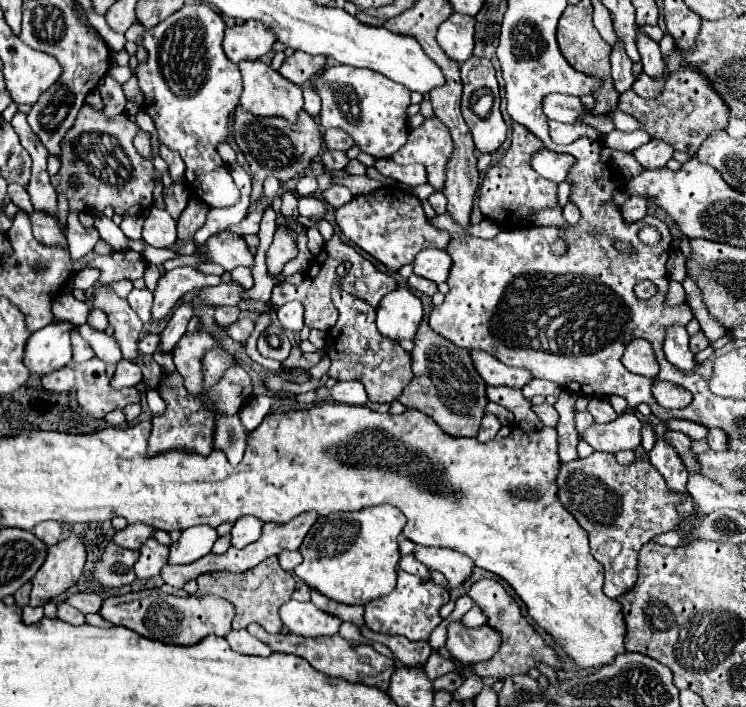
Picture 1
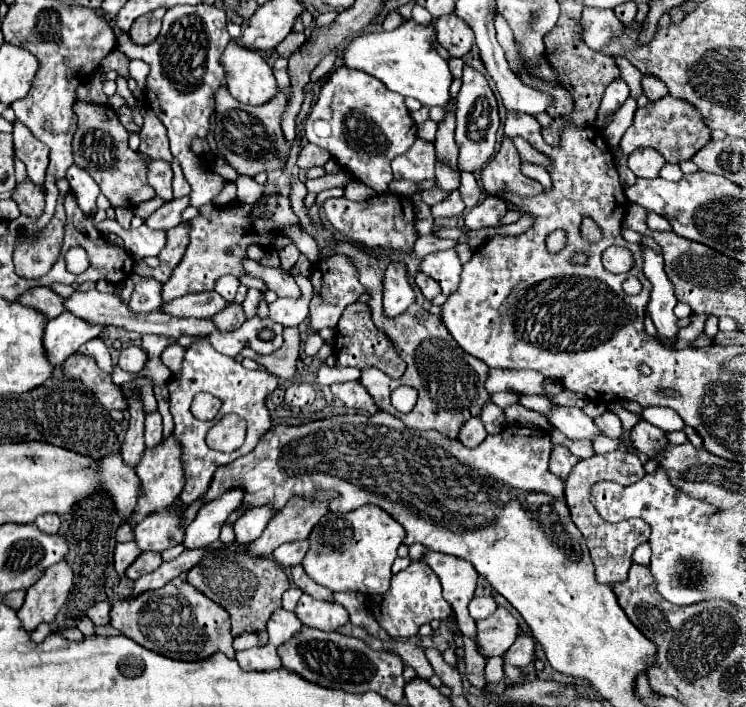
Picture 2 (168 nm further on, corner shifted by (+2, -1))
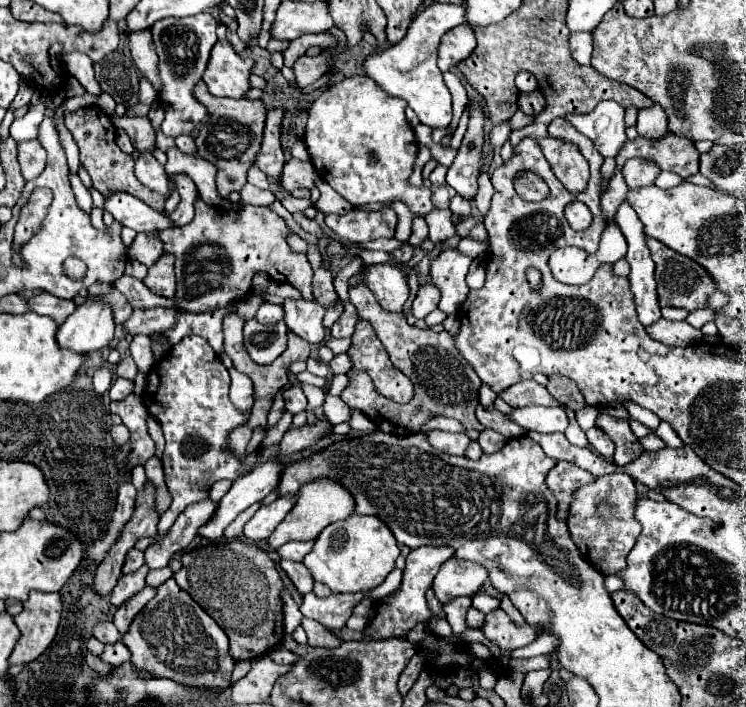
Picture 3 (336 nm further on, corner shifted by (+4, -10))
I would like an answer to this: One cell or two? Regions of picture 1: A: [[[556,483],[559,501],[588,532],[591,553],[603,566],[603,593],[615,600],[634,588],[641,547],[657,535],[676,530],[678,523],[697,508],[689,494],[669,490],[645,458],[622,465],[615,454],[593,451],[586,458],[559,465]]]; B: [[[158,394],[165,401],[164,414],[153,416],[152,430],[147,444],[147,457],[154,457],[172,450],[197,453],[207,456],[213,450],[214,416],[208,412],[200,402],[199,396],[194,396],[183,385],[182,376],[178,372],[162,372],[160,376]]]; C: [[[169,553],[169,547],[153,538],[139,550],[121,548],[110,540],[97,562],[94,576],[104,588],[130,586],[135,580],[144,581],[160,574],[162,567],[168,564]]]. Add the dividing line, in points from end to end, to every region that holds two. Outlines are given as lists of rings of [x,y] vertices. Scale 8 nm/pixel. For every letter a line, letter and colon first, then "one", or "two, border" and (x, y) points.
A: one
B: one
C: two, border (139, 549), (138, 557), (133, 564), (134, 574), (137, 579)

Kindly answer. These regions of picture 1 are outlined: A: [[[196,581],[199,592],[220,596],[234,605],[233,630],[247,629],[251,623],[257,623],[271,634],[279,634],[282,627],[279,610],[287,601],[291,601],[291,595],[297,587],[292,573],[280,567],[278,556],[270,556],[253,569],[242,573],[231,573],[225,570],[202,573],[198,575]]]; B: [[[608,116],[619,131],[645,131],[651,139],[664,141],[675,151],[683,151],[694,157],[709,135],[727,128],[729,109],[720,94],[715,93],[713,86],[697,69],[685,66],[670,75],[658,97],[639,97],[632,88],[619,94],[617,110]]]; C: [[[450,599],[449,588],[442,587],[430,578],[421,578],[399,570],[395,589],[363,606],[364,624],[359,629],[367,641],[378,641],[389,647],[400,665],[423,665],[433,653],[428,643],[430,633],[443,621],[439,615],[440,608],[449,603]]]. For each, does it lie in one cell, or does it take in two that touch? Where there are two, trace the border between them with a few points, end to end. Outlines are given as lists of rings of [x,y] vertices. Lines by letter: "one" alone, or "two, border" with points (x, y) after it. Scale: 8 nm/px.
A: one
B: two, border (617, 110), (619, 109), (629, 114), (638, 123), (639, 129)
C: two, border (364, 624), (383, 634), (403, 635), (411, 640), (427, 641)

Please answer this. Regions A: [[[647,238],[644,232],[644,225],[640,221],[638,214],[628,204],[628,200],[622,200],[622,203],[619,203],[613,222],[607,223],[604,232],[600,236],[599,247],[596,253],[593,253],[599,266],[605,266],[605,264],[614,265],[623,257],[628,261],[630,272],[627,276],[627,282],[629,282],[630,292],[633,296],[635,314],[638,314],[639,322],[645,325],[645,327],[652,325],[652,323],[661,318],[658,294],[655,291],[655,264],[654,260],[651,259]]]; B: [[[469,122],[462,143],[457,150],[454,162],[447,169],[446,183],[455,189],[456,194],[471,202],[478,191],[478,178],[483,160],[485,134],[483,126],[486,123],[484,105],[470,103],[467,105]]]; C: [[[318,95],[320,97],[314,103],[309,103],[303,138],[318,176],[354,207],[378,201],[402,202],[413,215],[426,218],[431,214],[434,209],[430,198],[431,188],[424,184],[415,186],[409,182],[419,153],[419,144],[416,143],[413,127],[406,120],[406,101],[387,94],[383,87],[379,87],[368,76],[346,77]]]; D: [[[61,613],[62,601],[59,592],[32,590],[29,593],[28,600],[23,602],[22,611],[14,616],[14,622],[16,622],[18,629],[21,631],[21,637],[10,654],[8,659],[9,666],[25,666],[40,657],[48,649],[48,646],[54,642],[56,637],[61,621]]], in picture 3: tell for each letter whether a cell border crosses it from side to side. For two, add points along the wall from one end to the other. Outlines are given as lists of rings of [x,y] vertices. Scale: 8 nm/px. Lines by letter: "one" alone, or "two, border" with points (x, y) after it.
A: two, border (613, 221), (626, 243), (625, 256)
B: one
C: one
D: one

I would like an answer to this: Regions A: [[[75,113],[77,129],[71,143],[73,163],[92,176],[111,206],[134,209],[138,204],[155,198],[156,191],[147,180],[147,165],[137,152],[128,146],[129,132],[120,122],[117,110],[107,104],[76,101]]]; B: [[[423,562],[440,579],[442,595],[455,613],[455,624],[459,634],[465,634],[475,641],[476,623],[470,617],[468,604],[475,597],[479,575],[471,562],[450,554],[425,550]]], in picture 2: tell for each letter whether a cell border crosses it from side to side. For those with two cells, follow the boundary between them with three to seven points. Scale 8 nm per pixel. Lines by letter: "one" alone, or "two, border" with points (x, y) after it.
A: one
B: one

